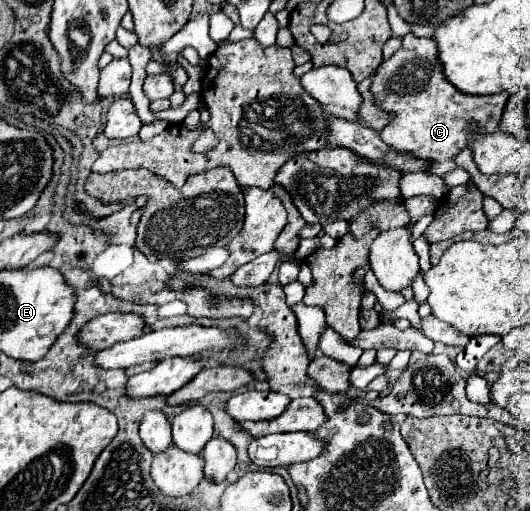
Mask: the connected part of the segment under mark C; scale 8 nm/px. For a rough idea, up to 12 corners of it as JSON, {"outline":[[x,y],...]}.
{"outline":[[406,35],[372,83],[396,151],[436,163],[494,131],[508,93],[470,97],[436,41]]}

